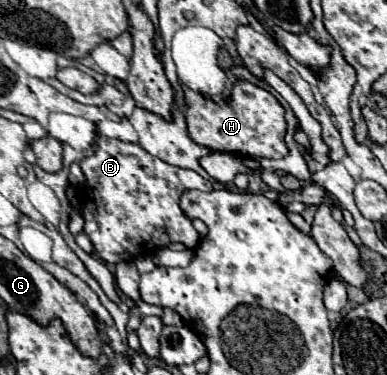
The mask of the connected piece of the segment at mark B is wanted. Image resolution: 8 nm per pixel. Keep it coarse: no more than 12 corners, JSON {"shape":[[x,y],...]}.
{"shape":[[100,136],[80,212],[112,264],[194,250],[184,190],[212,182]]}

